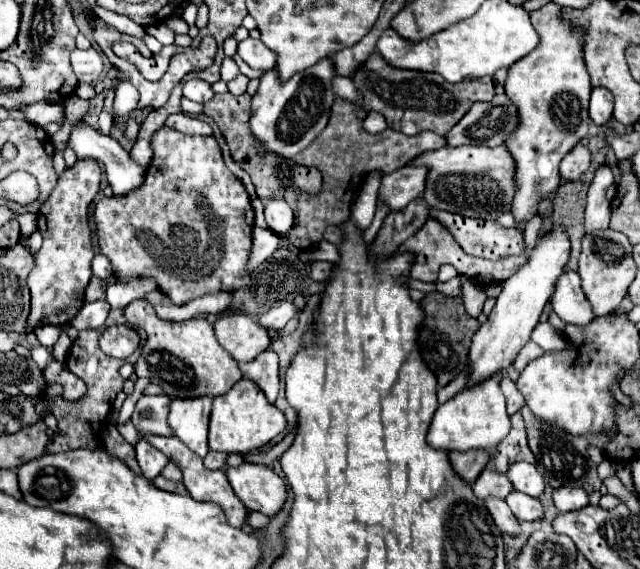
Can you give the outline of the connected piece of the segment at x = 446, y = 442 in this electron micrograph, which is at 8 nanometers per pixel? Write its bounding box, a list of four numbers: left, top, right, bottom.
[427,373,511,451]

